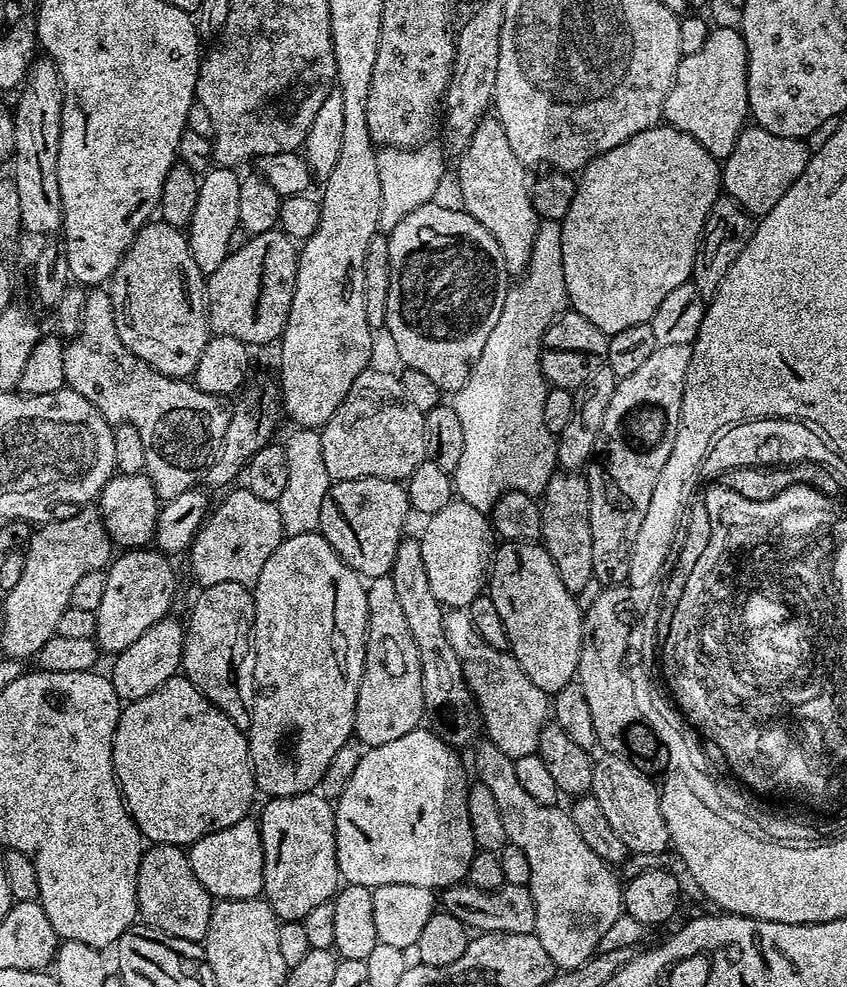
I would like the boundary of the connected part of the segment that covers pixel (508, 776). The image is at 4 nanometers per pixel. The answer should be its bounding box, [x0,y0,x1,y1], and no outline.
[475,742,624,970]

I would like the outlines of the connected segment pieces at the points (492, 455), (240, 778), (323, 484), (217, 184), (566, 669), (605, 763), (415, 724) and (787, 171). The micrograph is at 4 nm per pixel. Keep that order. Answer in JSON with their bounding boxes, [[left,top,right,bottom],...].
[[454,221,568,514],[112,674,258,846],[275,427,334,536],[186,166,241,274],[486,543,584,694],[591,754,670,857],[352,575,426,749],[722,126,810,217]]

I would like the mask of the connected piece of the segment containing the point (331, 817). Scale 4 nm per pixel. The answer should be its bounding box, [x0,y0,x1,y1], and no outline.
[258,791,342,921]

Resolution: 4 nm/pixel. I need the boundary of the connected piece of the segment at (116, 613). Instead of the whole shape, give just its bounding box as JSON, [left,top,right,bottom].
[94,550,176,654]

